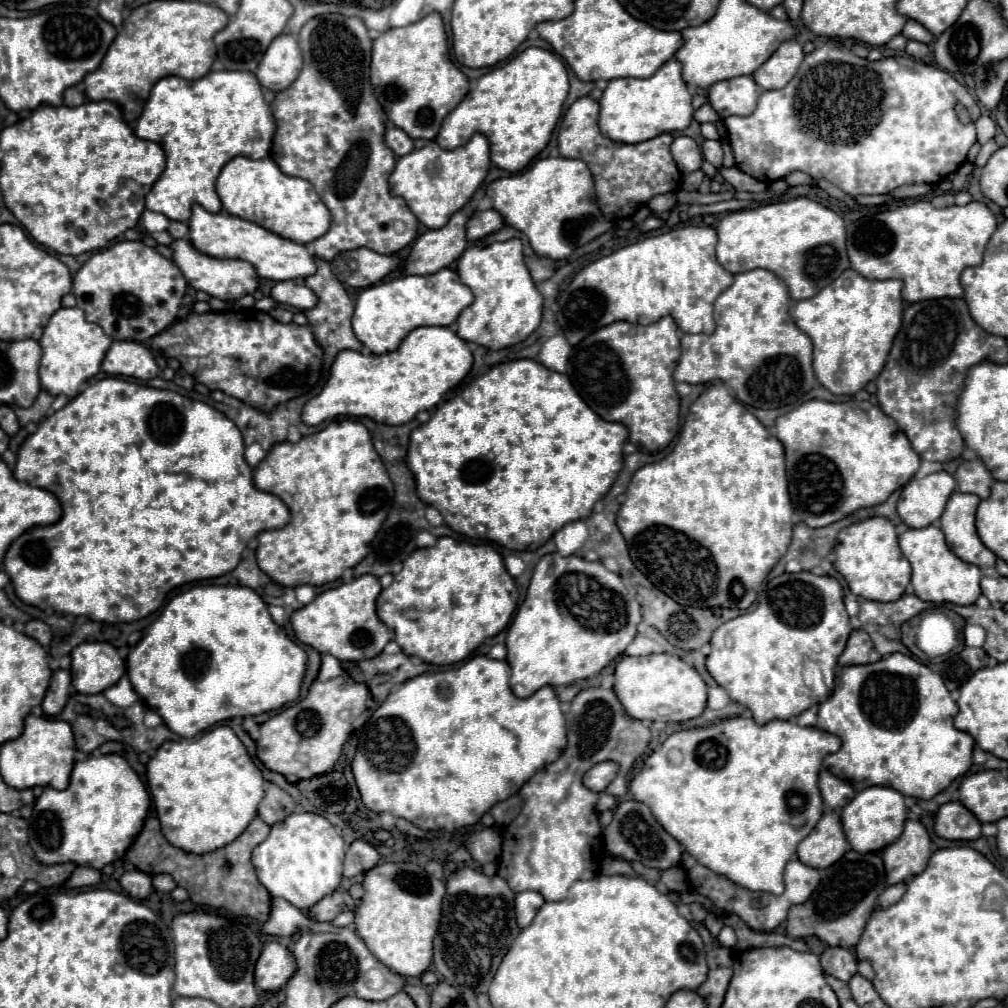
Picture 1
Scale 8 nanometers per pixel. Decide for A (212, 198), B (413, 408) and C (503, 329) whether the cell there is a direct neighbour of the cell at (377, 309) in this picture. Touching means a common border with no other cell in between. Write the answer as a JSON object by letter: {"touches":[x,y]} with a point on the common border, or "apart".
{"A":"apart","B":{"touches":[412,330]},"C":{"touches":[470,290]}}

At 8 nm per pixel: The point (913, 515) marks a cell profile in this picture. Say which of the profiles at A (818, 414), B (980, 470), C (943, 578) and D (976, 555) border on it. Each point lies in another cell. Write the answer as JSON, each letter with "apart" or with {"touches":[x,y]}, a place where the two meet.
{"A":{"touches":[909,480]},"B":{"touches":[956,481]},"C":{"touches":[923,526]},"D":{"touches":[945,504]}}

